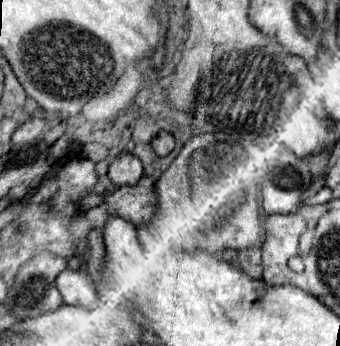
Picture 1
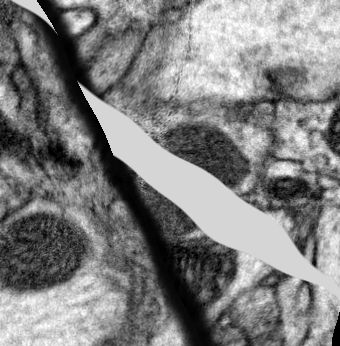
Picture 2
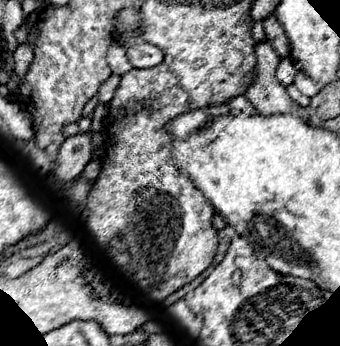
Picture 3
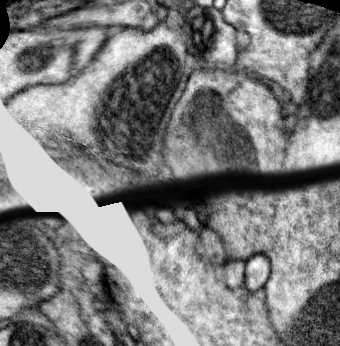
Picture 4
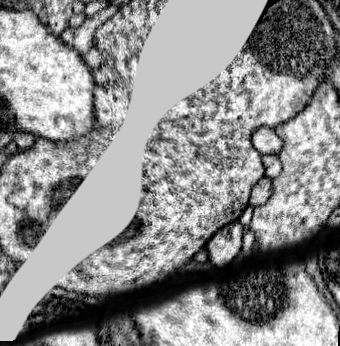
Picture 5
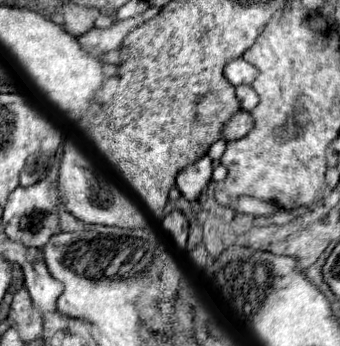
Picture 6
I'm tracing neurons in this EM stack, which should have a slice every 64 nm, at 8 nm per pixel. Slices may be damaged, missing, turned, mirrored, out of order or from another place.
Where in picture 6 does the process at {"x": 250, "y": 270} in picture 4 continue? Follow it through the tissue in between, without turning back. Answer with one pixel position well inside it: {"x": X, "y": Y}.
{"x": 240, "y": 73}

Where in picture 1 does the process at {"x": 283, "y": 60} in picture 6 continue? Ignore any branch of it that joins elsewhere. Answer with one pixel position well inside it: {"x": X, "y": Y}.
{"x": 41, "y": 224}

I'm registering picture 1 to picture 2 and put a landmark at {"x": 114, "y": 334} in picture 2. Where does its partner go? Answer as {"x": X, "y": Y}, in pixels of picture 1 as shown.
{"x": 161, "y": 2}

